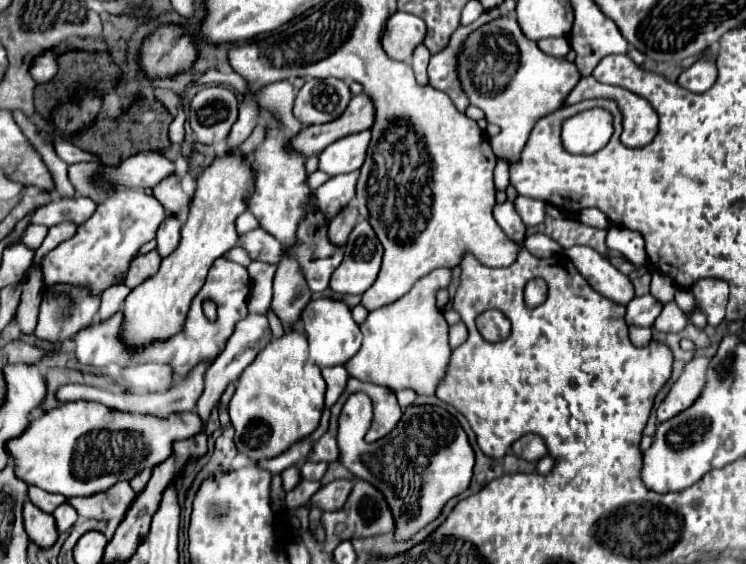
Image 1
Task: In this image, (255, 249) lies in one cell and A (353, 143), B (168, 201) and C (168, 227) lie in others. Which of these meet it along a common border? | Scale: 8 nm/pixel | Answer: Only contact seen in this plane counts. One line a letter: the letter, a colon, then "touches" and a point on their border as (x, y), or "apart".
A: apart
B: apart
C: apart

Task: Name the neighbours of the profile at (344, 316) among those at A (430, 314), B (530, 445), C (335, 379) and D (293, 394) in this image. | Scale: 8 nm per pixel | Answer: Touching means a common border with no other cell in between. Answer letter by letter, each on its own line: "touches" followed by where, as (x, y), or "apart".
A: touches (360, 346)
B: apart
C: touches (333, 367)
D: touches (307, 351)

